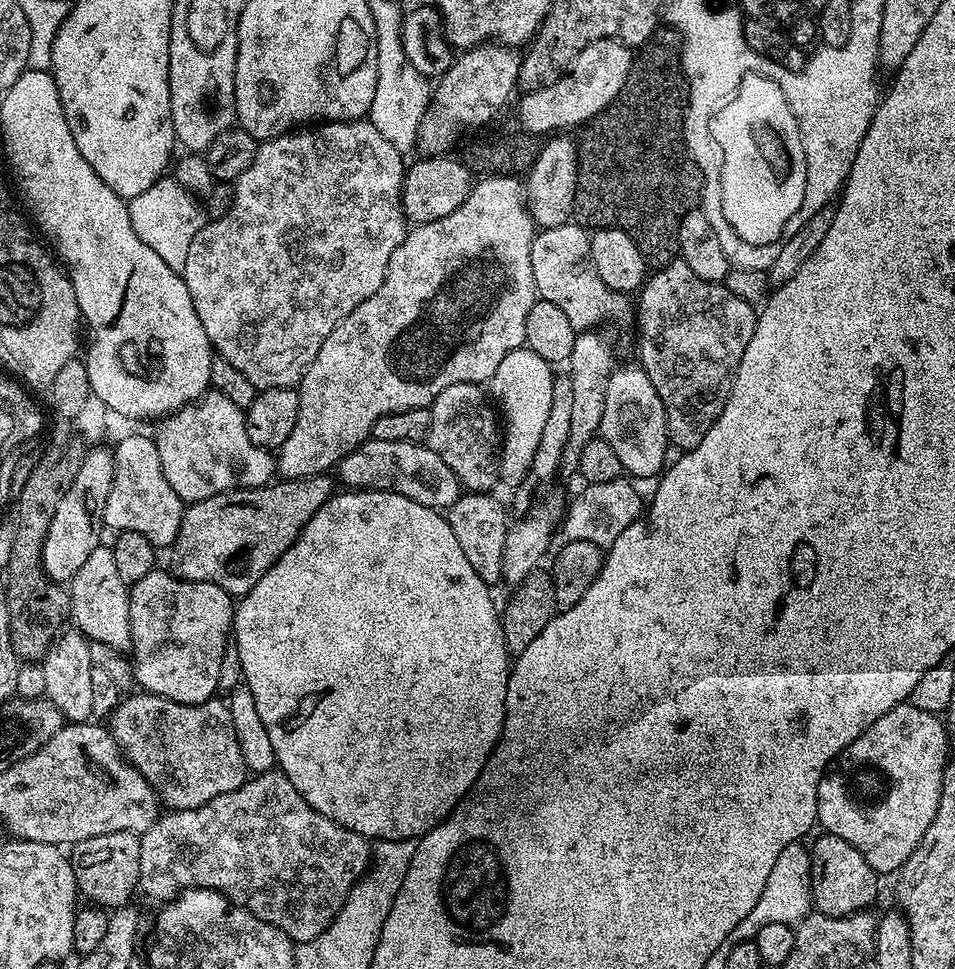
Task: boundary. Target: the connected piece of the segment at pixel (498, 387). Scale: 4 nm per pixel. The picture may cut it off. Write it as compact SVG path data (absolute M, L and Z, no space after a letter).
M528 347L515 348L494 370L490 381L490 396L502 417L502 451L500 480L516 488L528 480L528 471L534 460L534 450L542 438L546 418L550 418L550 402L554 399L553 365L548 364Z

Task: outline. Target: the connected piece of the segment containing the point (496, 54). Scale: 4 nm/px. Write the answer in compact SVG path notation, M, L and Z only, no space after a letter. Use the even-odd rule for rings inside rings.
M489 42L461 51L444 75L435 81L428 108L416 132L416 143L425 157L451 153L467 128L480 128L500 112L520 79L521 53L515 47Z

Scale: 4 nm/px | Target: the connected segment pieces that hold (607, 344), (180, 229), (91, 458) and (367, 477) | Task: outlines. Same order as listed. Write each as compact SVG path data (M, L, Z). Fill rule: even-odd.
M600 330L579 333L574 342L574 354L570 354L568 359L567 367L570 371L567 375L570 386L573 387L574 406L570 417L570 438L566 442L566 450L562 450L565 469L579 469L582 450L590 441L597 439L602 410L606 410L606 386L610 386L614 363L612 364L612 344L602 333Z
M163 176L159 178L159 180L156 180L154 185L150 186L148 190L144 190L142 193L131 197L127 203L134 232L138 234L138 236L142 238L142 242L144 242L146 246L150 246L172 270L179 273L183 273L184 271L187 251L195 235L204 228L204 225L206 225L208 221L205 211L199 203L198 205L196 204L195 200L197 199L188 189L177 183L173 177Z
M92 446L83 453L82 466L74 477L74 486L62 494L58 510L54 510L54 522L46 530L46 542L42 546L42 572L47 579L67 585L82 570L82 562L99 547L99 530L104 526L106 498L110 498L110 486L114 486L114 458L111 447Z
M369 438L340 459L339 472L345 489L397 492L418 502L418 506L433 508L439 513L454 506L462 495L462 485L454 470L424 442L382 442Z

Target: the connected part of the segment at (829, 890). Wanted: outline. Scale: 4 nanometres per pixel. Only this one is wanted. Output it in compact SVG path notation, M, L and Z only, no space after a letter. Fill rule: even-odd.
M820 834L813 844L810 844L812 853L812 903L815 911L827 916L849 916L855 912L871 909L876 900L876 880L878 874L846 842L837 836Z

